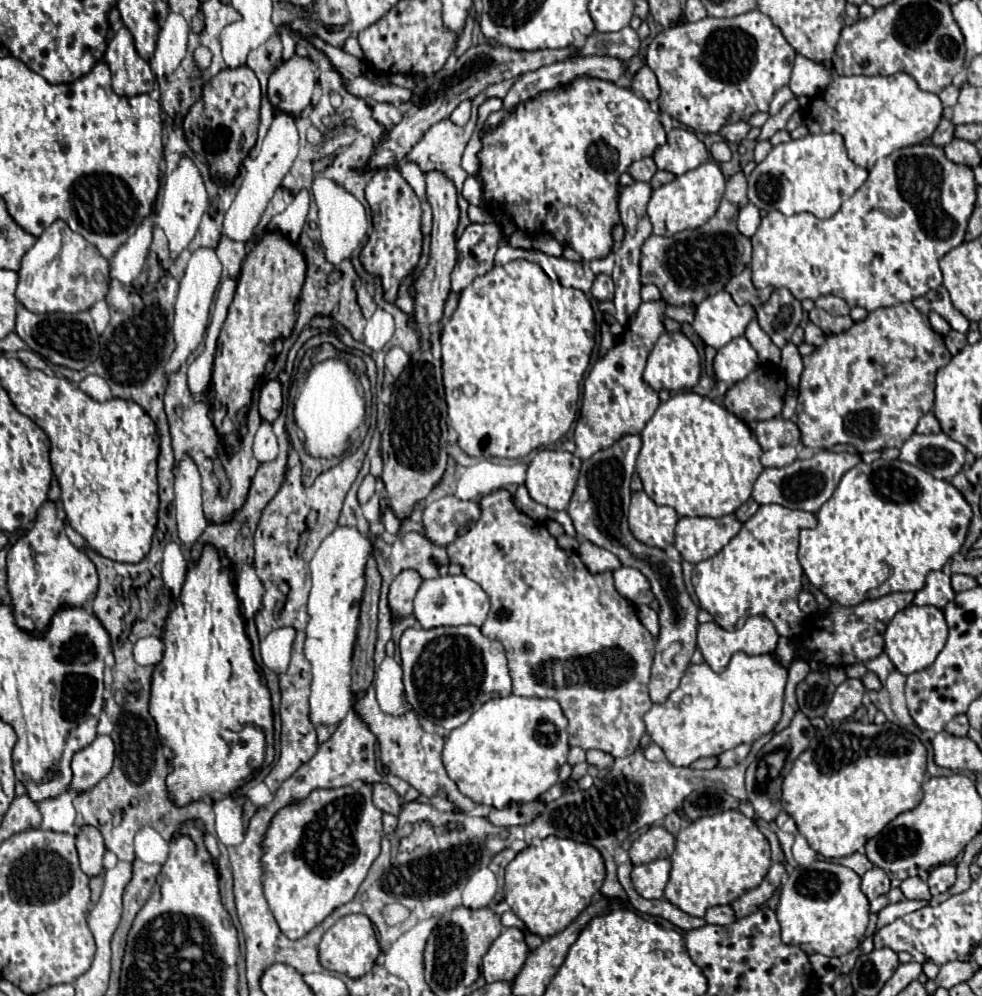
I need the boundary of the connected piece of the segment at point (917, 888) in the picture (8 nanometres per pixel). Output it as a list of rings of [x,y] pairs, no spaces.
[[[906,878],[906,880],[902,880],[900,890],[904,892],[904,896],[908,900],[930,900],[930,890],[928,890],[926,882],[922,882],[920,878]]]

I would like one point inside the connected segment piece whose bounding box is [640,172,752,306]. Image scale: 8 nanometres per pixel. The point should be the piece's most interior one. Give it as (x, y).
(687, 268)

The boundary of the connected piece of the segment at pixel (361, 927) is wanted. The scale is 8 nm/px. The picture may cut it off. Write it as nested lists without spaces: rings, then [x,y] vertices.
[[[348,914],[340,918],[326,934],[322,936],[322,942],[318,946],[318,960],[324,970],[346,974],[352,980],[362,978],[368,974],[374,966],[376,956],[380,954],[380,946],[376,940],[376,934],[372,930],[372,922],[364,914]]]

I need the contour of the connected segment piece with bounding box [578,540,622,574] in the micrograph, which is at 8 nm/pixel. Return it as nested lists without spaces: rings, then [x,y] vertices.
[[[582,540],[578,554],[592,574],[598,574],[598,572],[604,572],[604,570],[616,570],[616,568],[622,566],[620,560],[612,552],[604,550],[604,548],[588,542],[588,540]]]

